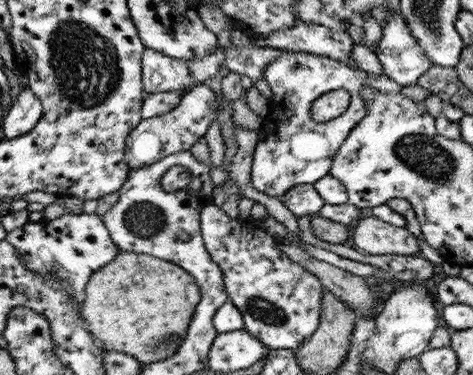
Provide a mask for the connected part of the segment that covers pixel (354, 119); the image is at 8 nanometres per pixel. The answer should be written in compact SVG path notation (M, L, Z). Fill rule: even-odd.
M285 52L283 55L270 60L265 69L265 82L273 92L270 112L263 117L263 126L259 128L255 152L253 153L250 183L269 197L281 199L289 189L297 185L312 185L320 178L327 177L332 168L332 162L347 135L357 126L366 115L366 102L360 95L364 83L380 92L400 92L402 86L391 80L387 75L368 74L365 71L352 69L338 60L303 52ZM345 89L350 94L350 105L347 110L333 120L327 122L313 122L310 117L312 102L323 93L332 90Z

